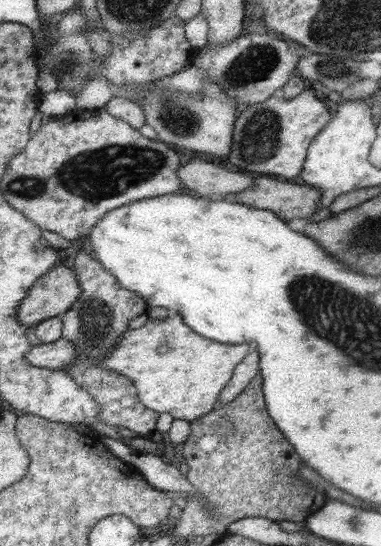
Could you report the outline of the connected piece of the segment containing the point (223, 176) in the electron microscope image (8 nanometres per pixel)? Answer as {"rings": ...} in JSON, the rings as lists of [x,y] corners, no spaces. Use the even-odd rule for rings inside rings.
{"rings":[[[192,160],[180,166],[178,173],[184,186],[188,186],[190,190],[198,190],[198,194],[206,192],[206,196],[226,196],[254,188],[252,178],[242,176],[242,173],[228,172],[208,161]]]}

